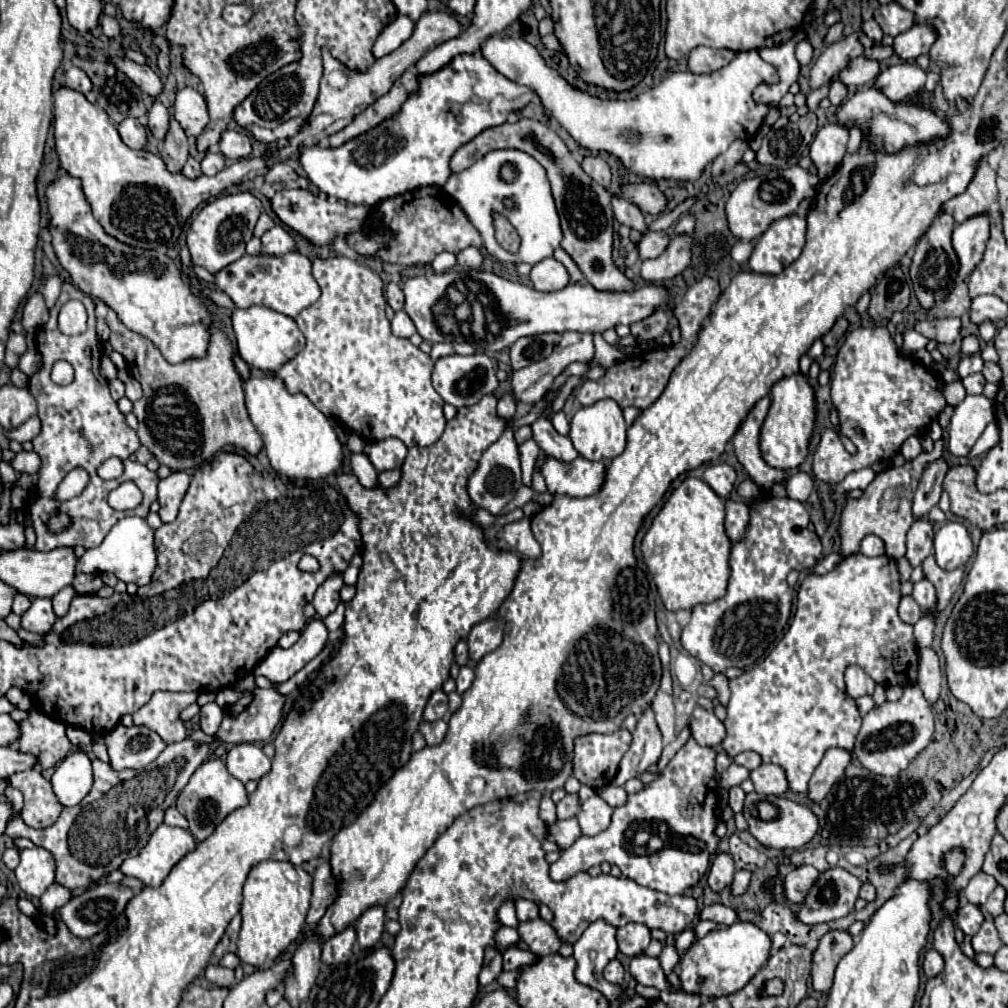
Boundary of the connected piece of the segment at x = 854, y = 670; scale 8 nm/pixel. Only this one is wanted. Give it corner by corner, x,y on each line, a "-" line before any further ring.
848,666
844,672
844,680
846,680
846,690
852,698
874,692
874,680
858,666

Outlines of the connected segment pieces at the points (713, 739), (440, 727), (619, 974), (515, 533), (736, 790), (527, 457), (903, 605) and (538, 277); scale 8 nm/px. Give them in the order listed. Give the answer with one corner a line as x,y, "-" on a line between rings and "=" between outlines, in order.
696,706
690,718
690,728
692,736
700,746
718,746
726,738
726,728
724,724
716,718
714,712
=
436,720
436,722
422,722
420,724
420,732
426,738
428,746
438,746
446,732
448,732
448,722
446,720
=
612,960
606,968
604,968
604,978
610,982
610,984
622,984
624,982
624,968
618,960
=
522,518
514,524
508,524
504,526
500,532
498,532
498,538
504,540
504,544
512,550
516,550
518,554
522,554
524,558
530,556
532,560
538,560
538,556
542,554
542,548
538,544
538,540
534,540
534,534
532,534
532,528
530,528
530,520
528,518
=
734,786
734,788
730,788
730,808
736,812
736,814
740,814
742,812
742,806
744,806
744,790
740,788
740,786
=
530,438
522,444
518,444
518,454
520,454
520,464
522,464
522,480
524,484
532,484
532,470
534,470
534,462
536,458
542,454
542,450
538,448
538,444
=
904,596
904,598
900,600
898,614
900,614
902,622
906,622
906,624
910,624
910,626
914,626
914,624
920,620
922,610
918,608
918,604
914,602
914,598
912,598
912,596
=
546,258
532,266
530,280
540,292
554,292
568,284
568,272
556,258

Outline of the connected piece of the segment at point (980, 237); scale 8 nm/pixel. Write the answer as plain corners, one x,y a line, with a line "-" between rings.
974,216
968,218
966,222
958,224
952,234
952,244
960,262
956,284
960,284
984,256
986,240
988,240
988,230
990,230
990,220
986,216

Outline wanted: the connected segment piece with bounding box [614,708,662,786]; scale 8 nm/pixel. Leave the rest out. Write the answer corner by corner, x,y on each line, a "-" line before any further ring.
646,708
646,712
640,716
632,732
630,750
624,754
620,762
614,784
622,786
626,780
638,776
640,772
646,772
650,764
658,762
660,752
662,752
662,734
656,724
652,708

